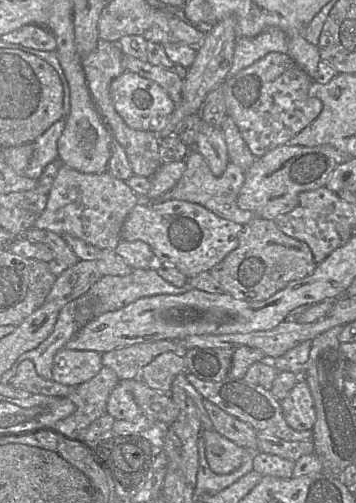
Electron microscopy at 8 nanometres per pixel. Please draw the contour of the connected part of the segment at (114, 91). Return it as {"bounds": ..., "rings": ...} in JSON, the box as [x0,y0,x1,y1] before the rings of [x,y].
{"bounds":[109,70,175,132],"rings":[[[127,70],[111,82],[109,91],[115,110],[133,129],[156,132],[166,125],[175,108],[175,102],[156,82]]]}

